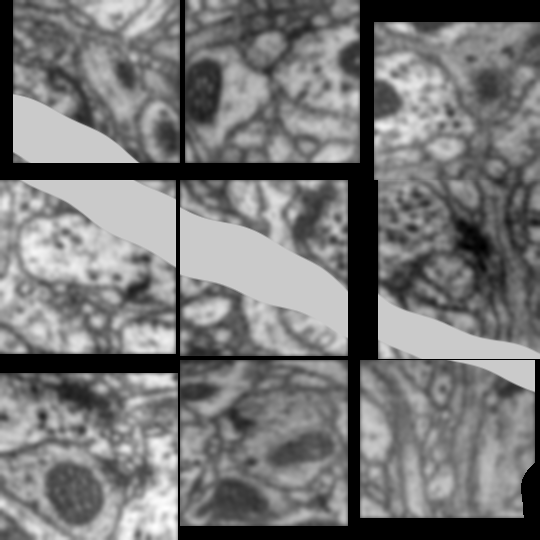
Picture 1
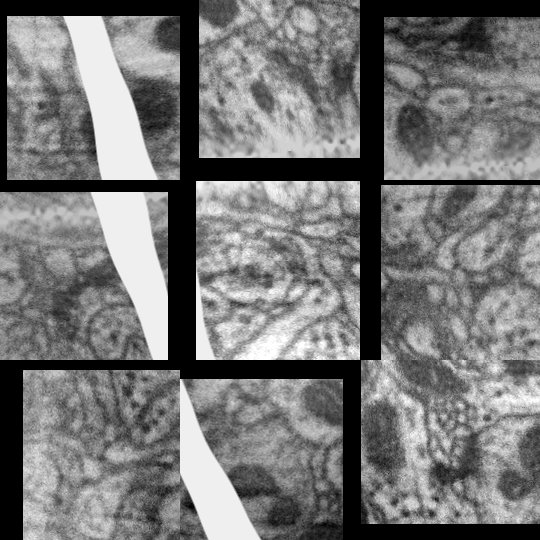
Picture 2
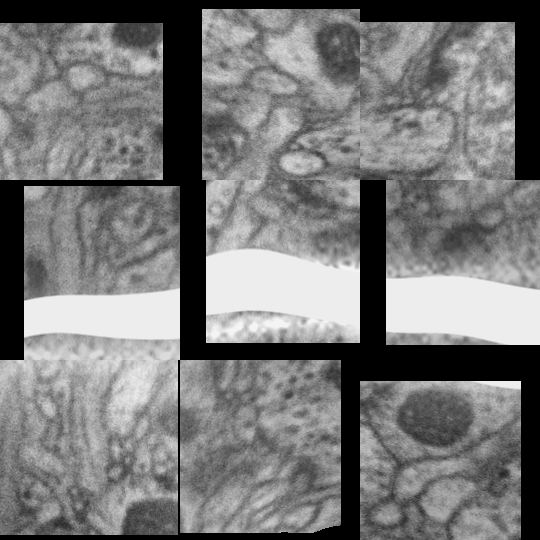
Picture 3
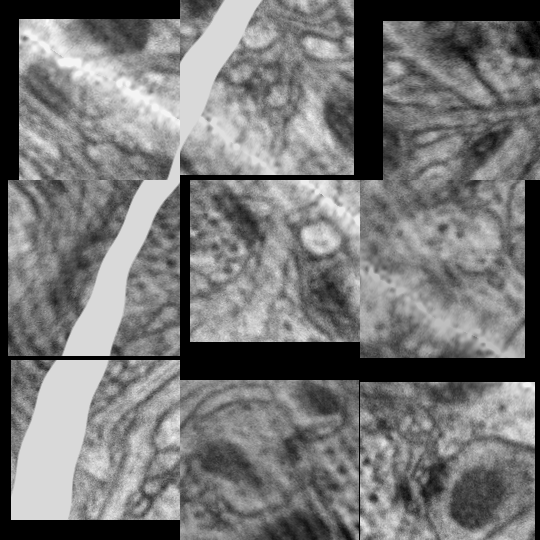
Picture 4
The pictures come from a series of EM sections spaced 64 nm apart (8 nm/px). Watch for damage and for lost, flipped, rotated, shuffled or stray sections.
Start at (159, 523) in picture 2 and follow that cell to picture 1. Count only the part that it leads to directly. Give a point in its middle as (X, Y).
(373, 433)

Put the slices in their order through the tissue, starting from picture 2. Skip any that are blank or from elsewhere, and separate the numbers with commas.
2, 4, 1, 3

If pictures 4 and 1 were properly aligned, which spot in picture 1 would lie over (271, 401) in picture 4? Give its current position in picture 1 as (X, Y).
(263, 390)

